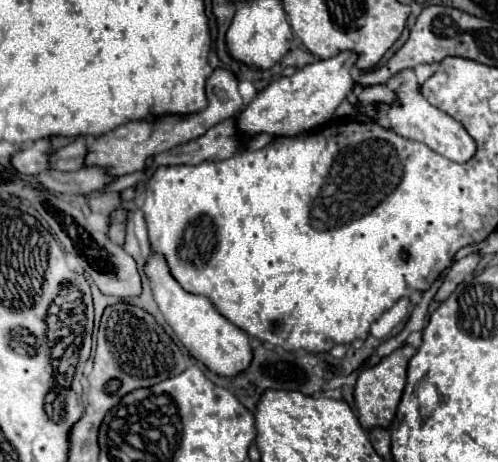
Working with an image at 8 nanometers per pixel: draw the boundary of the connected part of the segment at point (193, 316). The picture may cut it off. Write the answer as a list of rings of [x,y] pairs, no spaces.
[[[150,253],[144,265],[144,273],[150,281],[154,299],[164,319],[168,321],[172,331],[178,335],[182,345],[198,361],[202,361],[210,371],[224,377],[236,375],[236,371],[244,371],[244,367],[248,367],[248,359],[252,359],[252,347],[248,343],[248,335],[242,329],[238,329],[234,323],[230,323],[224,315],[220,315],[208,297],[184,291],[180,283],[172,277],[164,255]]]

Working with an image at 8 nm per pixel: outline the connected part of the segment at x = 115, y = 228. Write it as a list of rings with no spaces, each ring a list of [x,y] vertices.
[[[114,213],[114,215],[112,215],[112,225],[110,225],[108,235],[110,235],[110,239],[112,239],[114,243],[122,245],[122,243],[124,243],[124,225],[120,225],[118,219],[120,219],[120,215]]]

